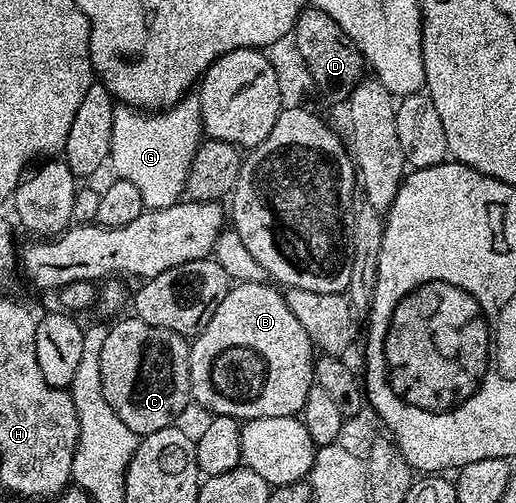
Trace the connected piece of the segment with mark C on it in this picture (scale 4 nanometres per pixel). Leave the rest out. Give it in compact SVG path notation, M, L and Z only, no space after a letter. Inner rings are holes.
M129 317L117 318L106 333L106 345L102 345L102 393L110 401L110 409L122 417L122 425L141 437L154 433L158 429L173 426L182 409L190 406L192 390L190 389L190 365L188 353L190 343L185 336L170 329L158 329L146 325L146 321Z

